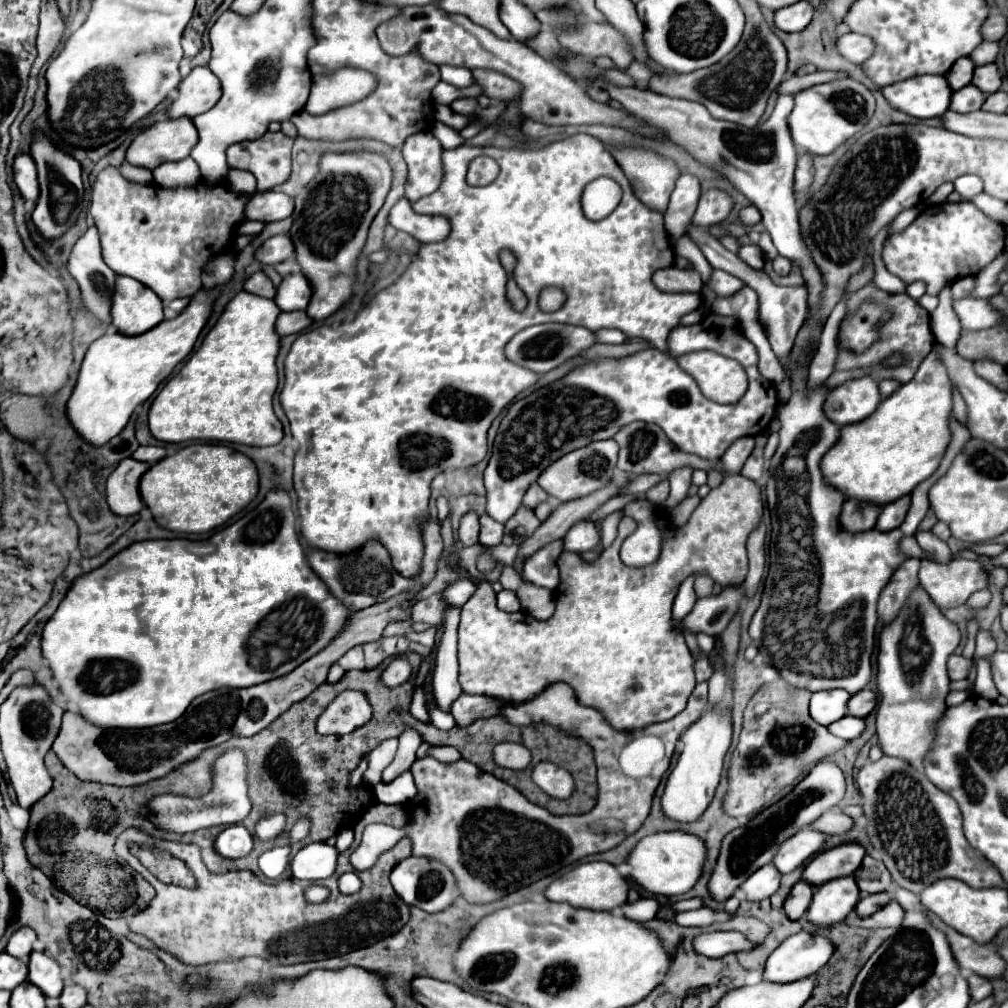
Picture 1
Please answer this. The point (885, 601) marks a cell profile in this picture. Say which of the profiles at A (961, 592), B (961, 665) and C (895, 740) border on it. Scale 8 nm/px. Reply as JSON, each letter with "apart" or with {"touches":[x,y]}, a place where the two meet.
{"A":{"touches":[918,572]},"B":"apart","C":{"touches":[901,607]}}

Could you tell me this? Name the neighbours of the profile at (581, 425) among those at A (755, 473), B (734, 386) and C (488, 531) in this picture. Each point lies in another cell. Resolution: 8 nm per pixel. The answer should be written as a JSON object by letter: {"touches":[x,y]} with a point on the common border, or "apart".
{"A":{"touches":[760,433]},"B":{"touches":[697,383]},"C":{"touches":[492,517]}}

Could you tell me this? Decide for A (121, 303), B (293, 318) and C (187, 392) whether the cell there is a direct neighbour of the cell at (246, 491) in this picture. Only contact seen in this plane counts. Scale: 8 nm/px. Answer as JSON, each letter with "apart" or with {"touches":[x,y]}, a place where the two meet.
{"A":"apart","B":"apart","C":{"touches":[210,441]}}

